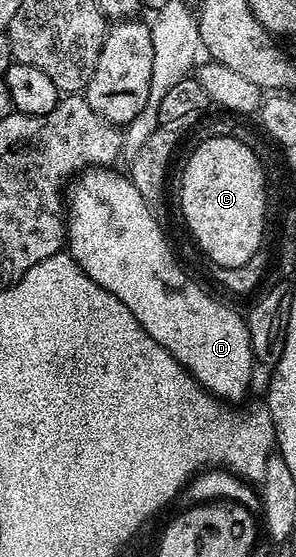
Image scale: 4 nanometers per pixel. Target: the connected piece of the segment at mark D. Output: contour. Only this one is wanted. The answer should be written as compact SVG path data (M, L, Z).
M111 167L87 169L71 181L66 192L66 251L75 258L78 266L102 290L114 294L138 318L138 322L171 356L186 368L200 387L224 402L240 400L248 392L252 380L254 357L248 333L248 322L232 308L219 304L208 292L203 292L184 273L176 261L162 224L155 220L149 206L127 175L112 172Z

